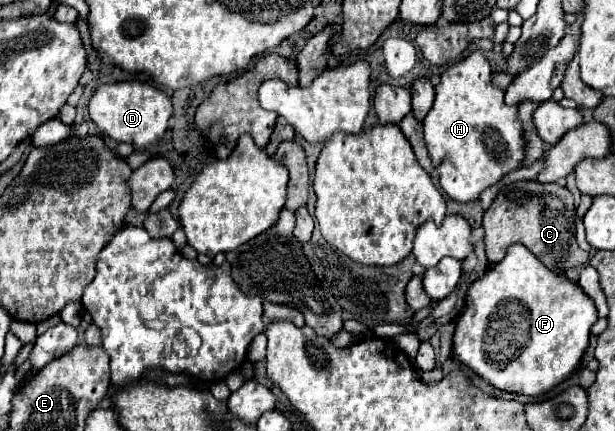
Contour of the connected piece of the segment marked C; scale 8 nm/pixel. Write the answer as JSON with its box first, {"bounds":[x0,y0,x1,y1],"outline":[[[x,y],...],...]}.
{"bounds":[483,180,589,274],"outline":[[[519,180],[503,186],[483,216],[485,252],[489,262],[503,260],[511,244],[527,246],[547,268],[563,274],[567,268],[583,266],[589,254],[577,246],[575,240],[575,206],[567,188],[557,184],[541,184],[535,180]]]}

